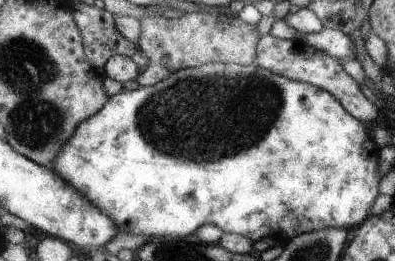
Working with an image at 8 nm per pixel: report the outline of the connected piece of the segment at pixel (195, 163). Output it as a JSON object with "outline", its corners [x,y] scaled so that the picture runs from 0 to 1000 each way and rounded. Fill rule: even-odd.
{"outline":[[[537,238],[506,257],[451,268],[448,276],[433,280],[415,314],[403,310],[397,322],[382,330],[354,330],[332,352],[309,345],[299,360],[278,368],[276,383],[258,414],[253,414],[253,421],[248,421],[248,429],[233,448],[208,460],[208,467],[197,475],[195,494],[187,498],[187,513],[182,513],[182,529],[177,529],[177,536],[157,559],[157,575],[147,575],[147,590],[127,613],[124,644],[137,651],[137,659],[147,659],[147,667],[157,674],[157,690],[177,697],[177,713],[187,713],[187,720],[192,720],[213,759],[223,759],[238,789],[248,789],[256,812],[273,820],[278,835],[289,843],[289,858],[304,874],[299,889],[339,900],[359,897],[359,904],[375,904],[380,912],[395,908],[397,900],[446,900],[451,912],[471,912],[471,904],[481,904],[481,893],[486,893],[486,904],[491,908],[491,881],[496,881],[501,866],[511,866],[511,858],[547,858],[547,870],[562,893],[608,897],[610,904],[628,912],[638,931],[646,931],[663,912],[684,908],[699,916],[699,923],[714,923],[719,935],[719,927],[734,920],[734,912],[744,912],[744,904],[757,904],[775,889],[792,889],[795,881],[835,874],[866,874],[878,881],[906,866],[911,851],[924,847],[927,828],[937,824],[932,808],[959,743],[959,690],[957,674],[952,674],[952,644],[957,644],[957,559],[947,559],[947,544],[932,529],[927,490],[922,490],[901,452],[894,452],[881,425],[873,425],[873,414],[863,406],[863,395],[856,391],[841,360],[833,360],[830,349],[805,341],[803,333],[797,337],[790,322],[777,322],[775,314],[739,310],[737,303],[716,299],[714,291],[704,291],[704,284],[656,261],[646,245],[597,249],[592,241],[562,245]]]}

